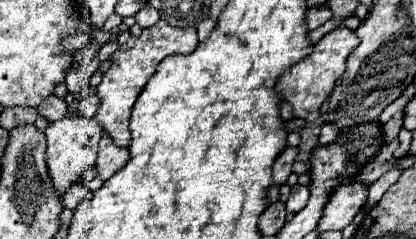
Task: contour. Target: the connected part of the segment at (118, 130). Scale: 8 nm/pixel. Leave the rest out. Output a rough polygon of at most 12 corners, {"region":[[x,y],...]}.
{"region":[[164,20],[110,56],[96,122],[126,148],[136,96],[170,54],[190,54],[196,28]]}

